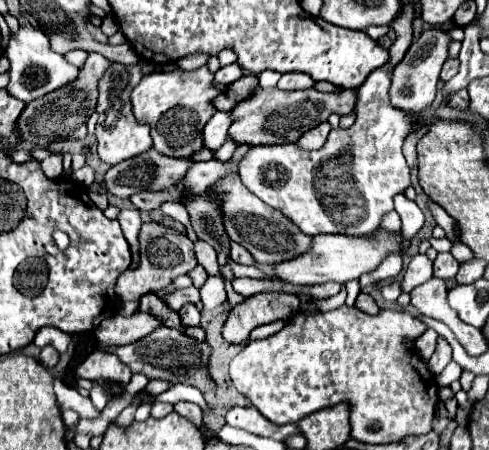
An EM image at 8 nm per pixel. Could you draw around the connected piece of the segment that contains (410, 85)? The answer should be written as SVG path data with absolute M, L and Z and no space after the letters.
M431 28L421 32L421 36L411 44L411 48L407 50L405 58L399 62L399 66L391 72L391 104L403 110L413 110L419 112L425 106L429 106L435 98L435 90L437 90L437 80L439 80L439 72L443 62L447 60L447 48L451 44L451 36L449 30L441 30L441 28Z

